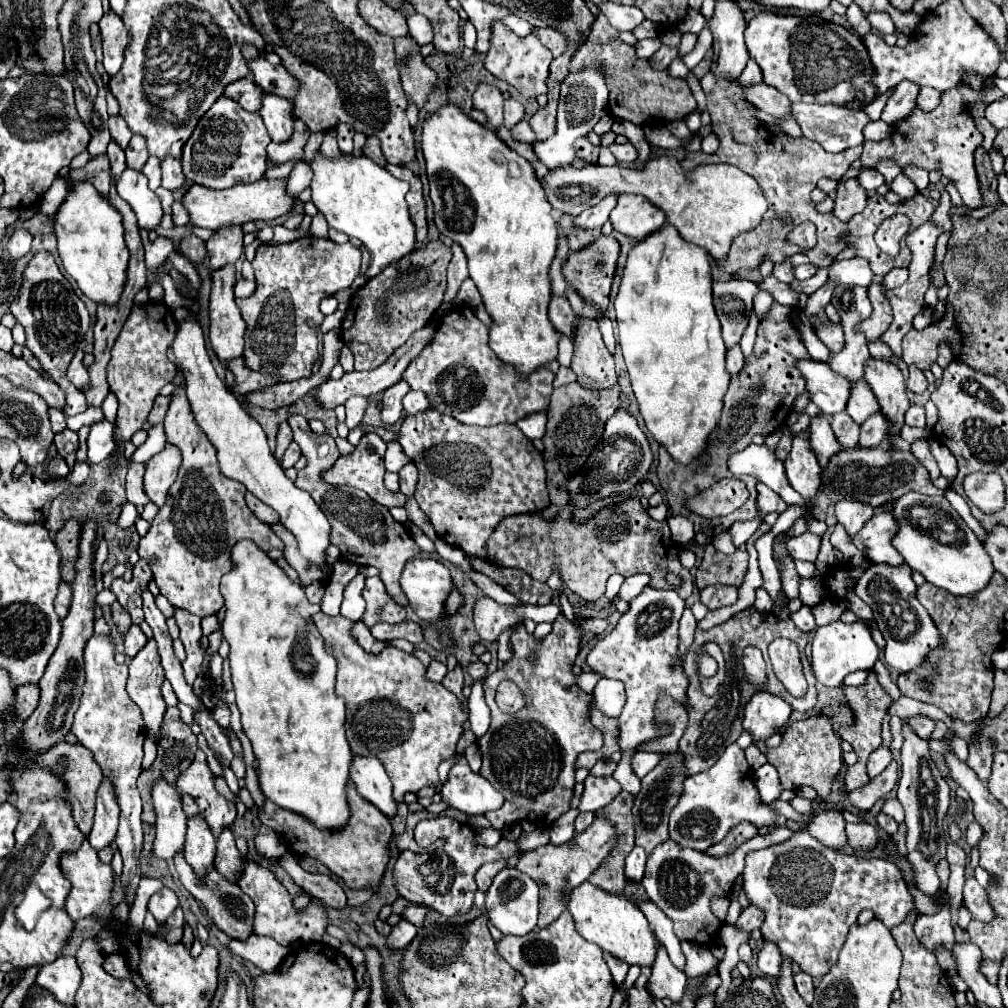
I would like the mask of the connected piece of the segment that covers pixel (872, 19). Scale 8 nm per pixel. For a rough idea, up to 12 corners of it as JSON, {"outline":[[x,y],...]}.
{"outline":[[885,12],[867,14],[871,28],[881,34],[895,32],[889,14]]}

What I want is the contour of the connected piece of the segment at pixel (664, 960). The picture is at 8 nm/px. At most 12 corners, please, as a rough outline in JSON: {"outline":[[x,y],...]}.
{"outline":[[665,946],[653,964],[647,990],[653,998],[681,1000],[687,984]]}

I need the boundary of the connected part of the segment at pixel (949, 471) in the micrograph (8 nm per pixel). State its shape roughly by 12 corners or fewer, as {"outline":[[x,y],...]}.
{"outline":[[935,438],[929,440],[931,454],[941,468],[941,476],[957,476],[955,456]]}

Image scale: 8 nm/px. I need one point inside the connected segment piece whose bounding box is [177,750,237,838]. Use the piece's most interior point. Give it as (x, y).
(197, 781)

